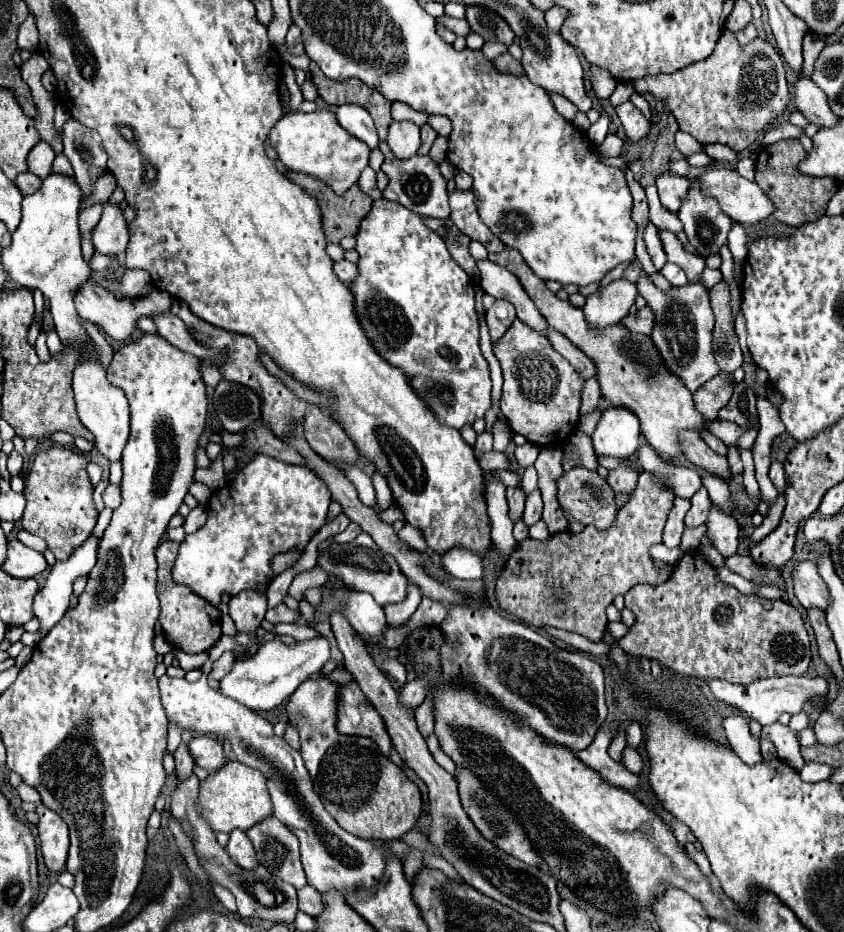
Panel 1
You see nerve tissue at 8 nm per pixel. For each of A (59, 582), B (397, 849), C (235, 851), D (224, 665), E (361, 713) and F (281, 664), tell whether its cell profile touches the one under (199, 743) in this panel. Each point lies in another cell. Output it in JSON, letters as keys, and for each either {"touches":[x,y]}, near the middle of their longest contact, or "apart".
{"A":"apart","B":{"touches":[210,735]},"C":"apart","D":"apart","E":"apart","F":"apart"}

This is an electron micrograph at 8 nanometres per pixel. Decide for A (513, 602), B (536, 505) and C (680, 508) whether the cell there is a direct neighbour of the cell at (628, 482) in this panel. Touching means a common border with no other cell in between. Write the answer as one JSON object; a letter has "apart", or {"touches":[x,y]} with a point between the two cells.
{"A":{"touches":[637,484]},"B":"apart","C":"apart"}

